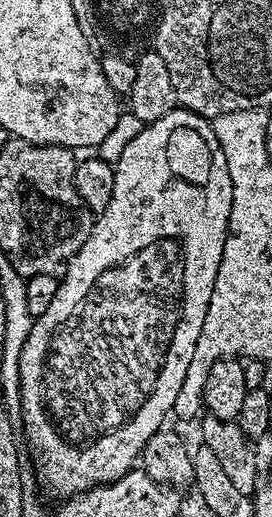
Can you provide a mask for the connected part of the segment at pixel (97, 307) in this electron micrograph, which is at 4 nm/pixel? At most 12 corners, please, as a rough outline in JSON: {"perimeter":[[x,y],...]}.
{"perimeter":[[144,124],[20,355],[38,476],[164,428],[217,283],[214,124]]}

